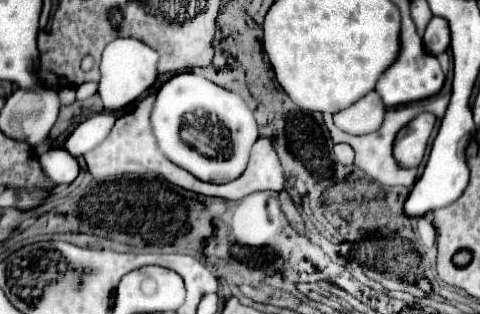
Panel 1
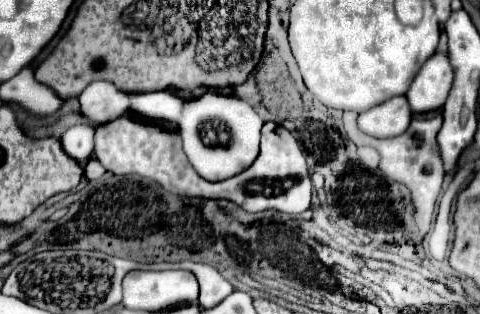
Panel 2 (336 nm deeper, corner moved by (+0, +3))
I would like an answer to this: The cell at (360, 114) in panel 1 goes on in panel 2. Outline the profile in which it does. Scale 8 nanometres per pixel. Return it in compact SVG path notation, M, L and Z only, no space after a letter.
M394 96L358 116L358 128L374 138L392 138L406 132L412 110L404 96Z

